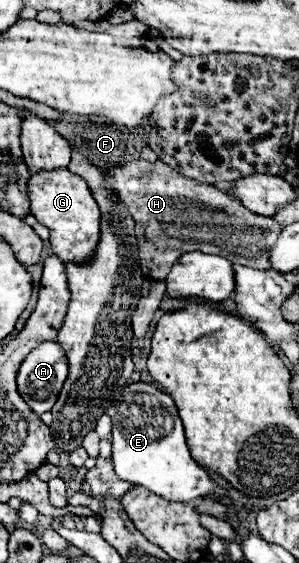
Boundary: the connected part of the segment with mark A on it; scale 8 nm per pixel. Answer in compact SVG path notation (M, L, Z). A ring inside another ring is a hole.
M43 342L21 362L17 370L17 392L33 412L43 414L53 408L67 372L69 366L61 348L55 342Z

